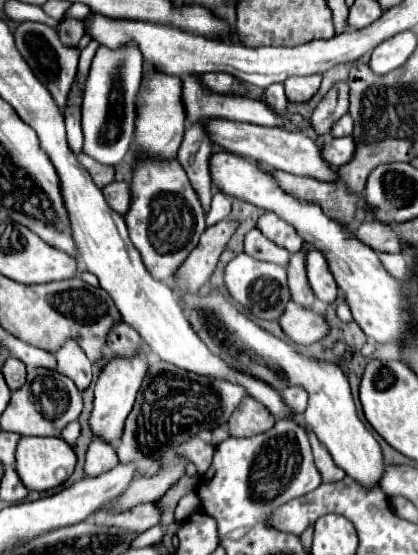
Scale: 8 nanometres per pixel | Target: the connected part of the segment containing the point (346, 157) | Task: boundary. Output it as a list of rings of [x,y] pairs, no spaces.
[[[353,137],[329,139],[325,141],[321,153],[333,167],[343,167],[343,163],[349,163],[351,155],[355,155],[355,141]]]

